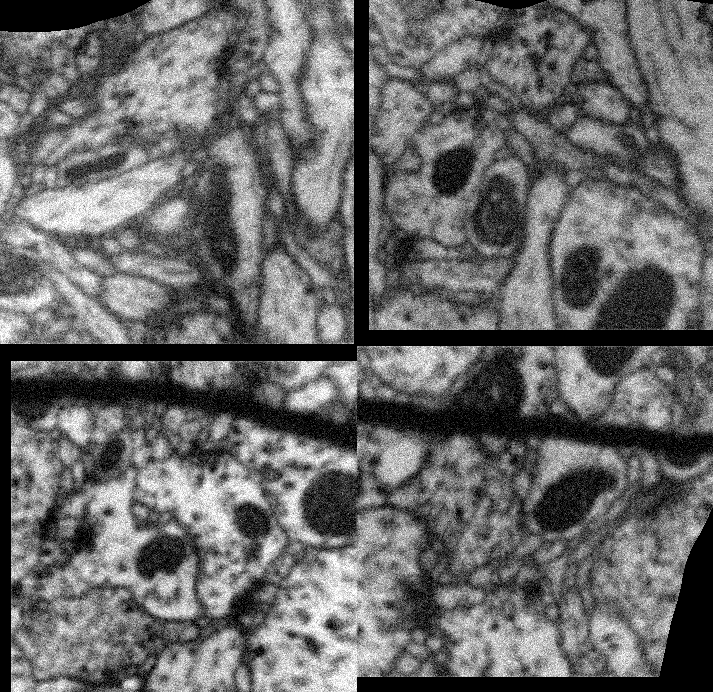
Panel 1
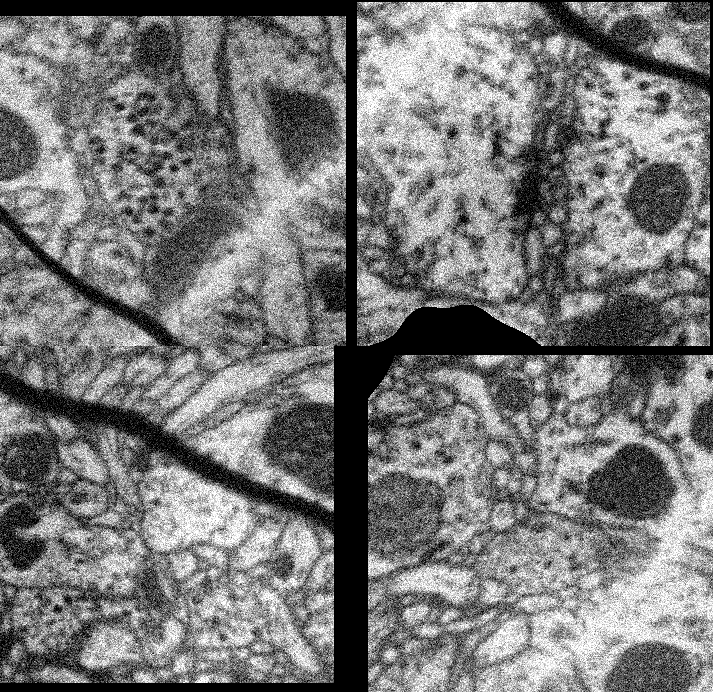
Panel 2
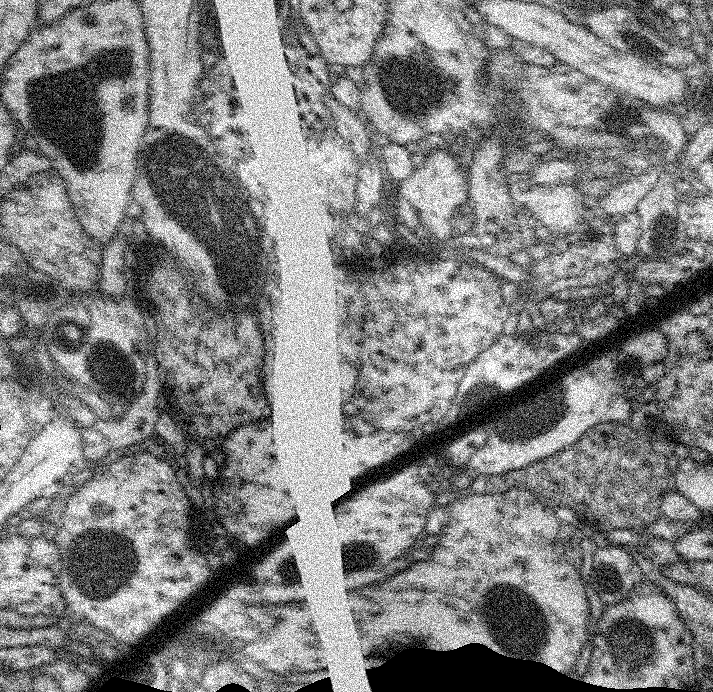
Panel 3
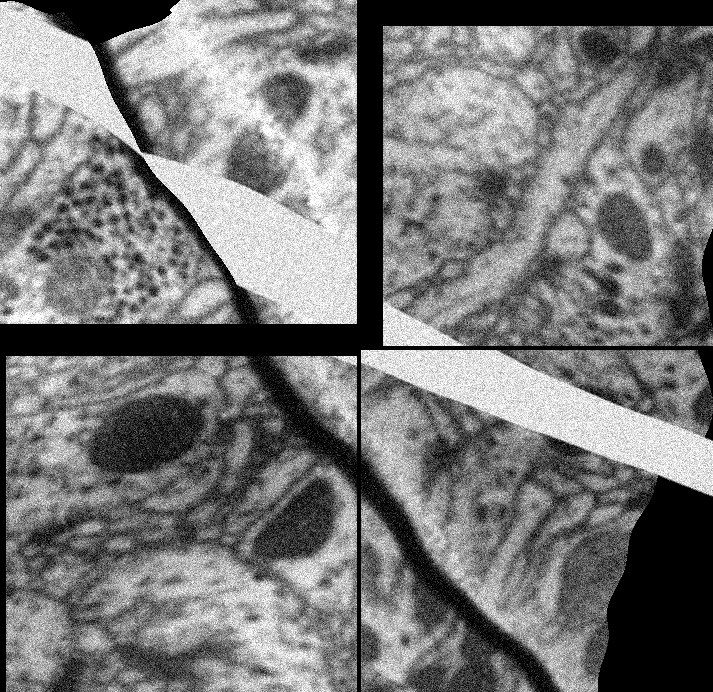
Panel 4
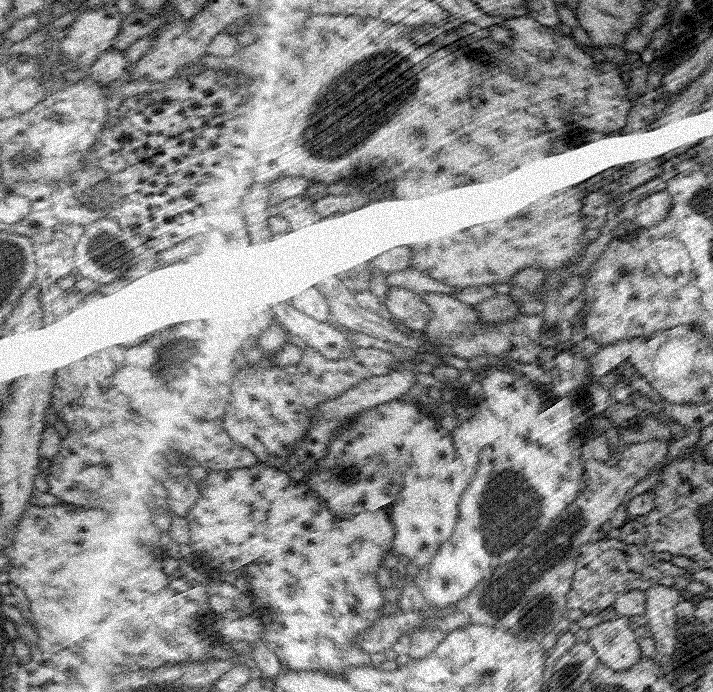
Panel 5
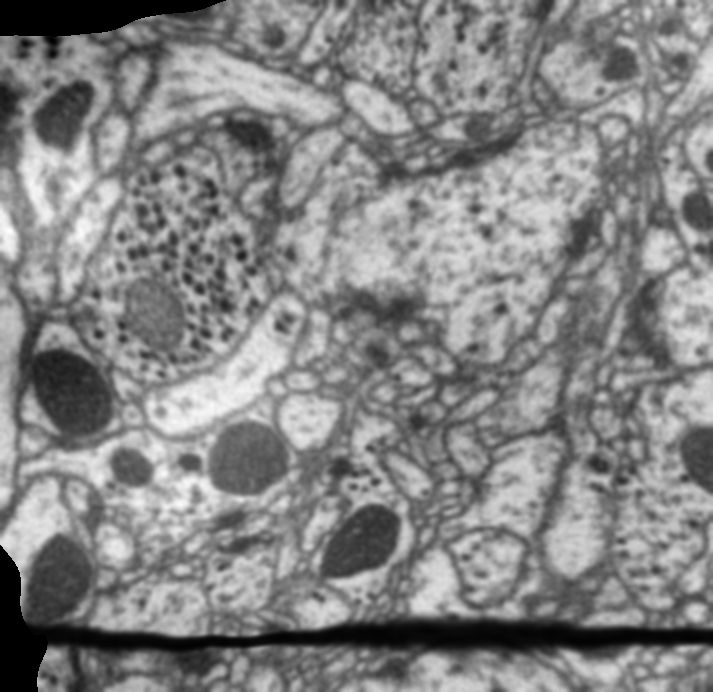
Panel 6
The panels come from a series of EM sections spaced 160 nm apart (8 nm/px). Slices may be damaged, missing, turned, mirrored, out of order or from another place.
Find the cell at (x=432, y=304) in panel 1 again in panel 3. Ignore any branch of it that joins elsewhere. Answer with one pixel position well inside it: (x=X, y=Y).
(x=330, y=173)

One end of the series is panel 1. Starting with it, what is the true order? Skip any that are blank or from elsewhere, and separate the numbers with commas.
1, 3, 2, 5, 4, 6

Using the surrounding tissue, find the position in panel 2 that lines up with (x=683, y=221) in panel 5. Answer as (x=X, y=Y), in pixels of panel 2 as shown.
(x=60, y=516)

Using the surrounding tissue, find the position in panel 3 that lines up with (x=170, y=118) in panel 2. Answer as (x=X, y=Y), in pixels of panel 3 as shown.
(x=207, y=54)

